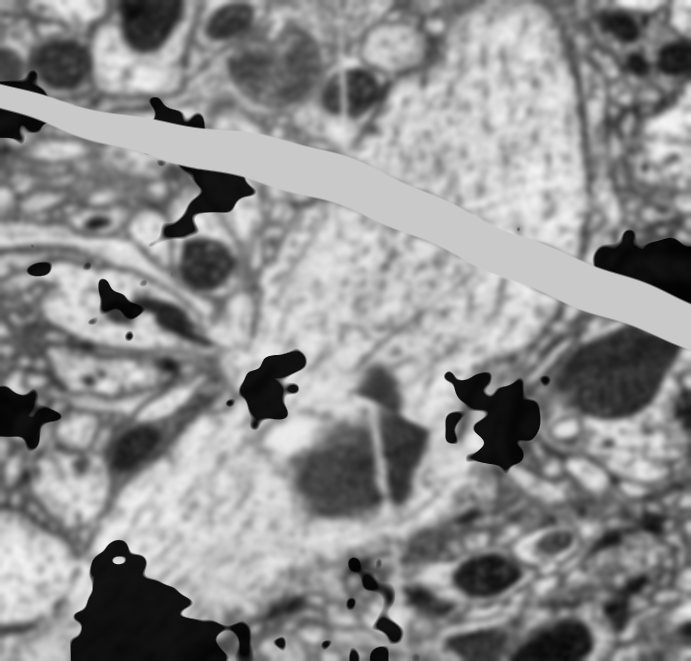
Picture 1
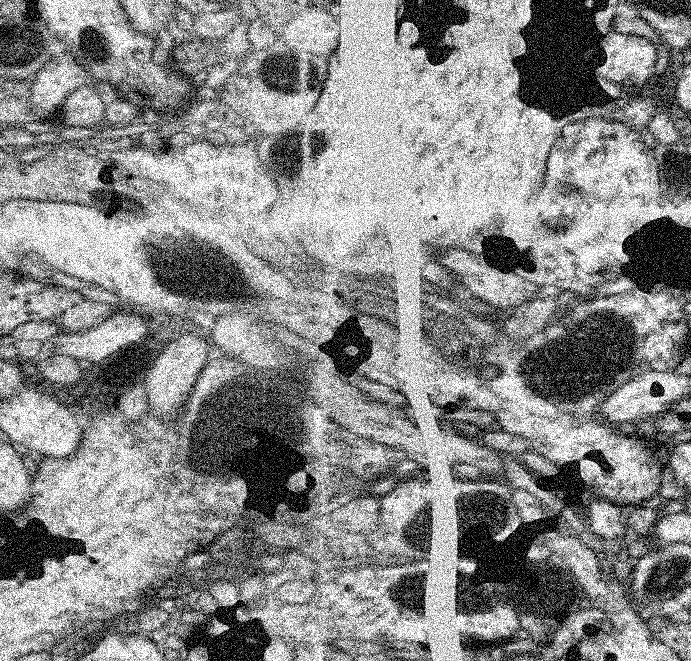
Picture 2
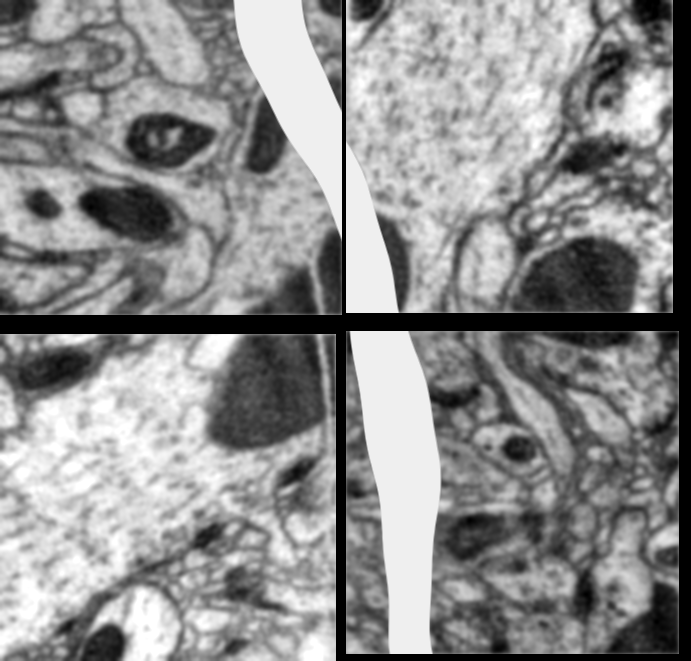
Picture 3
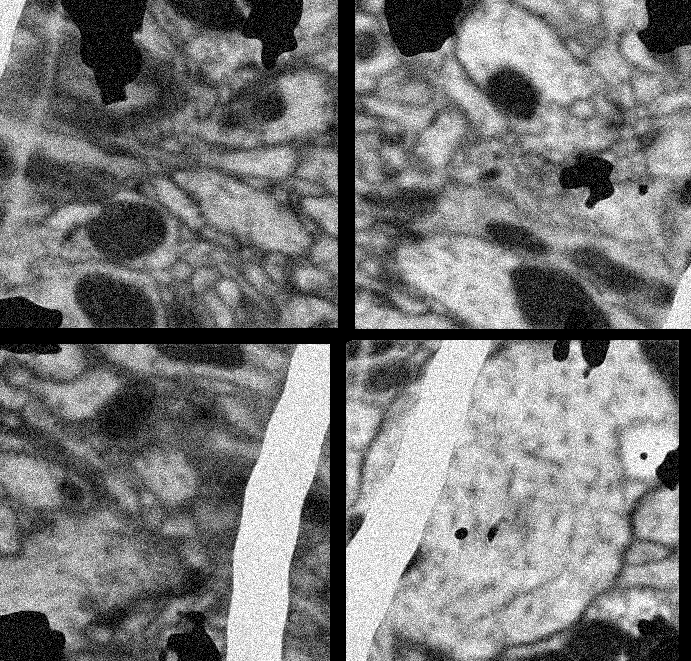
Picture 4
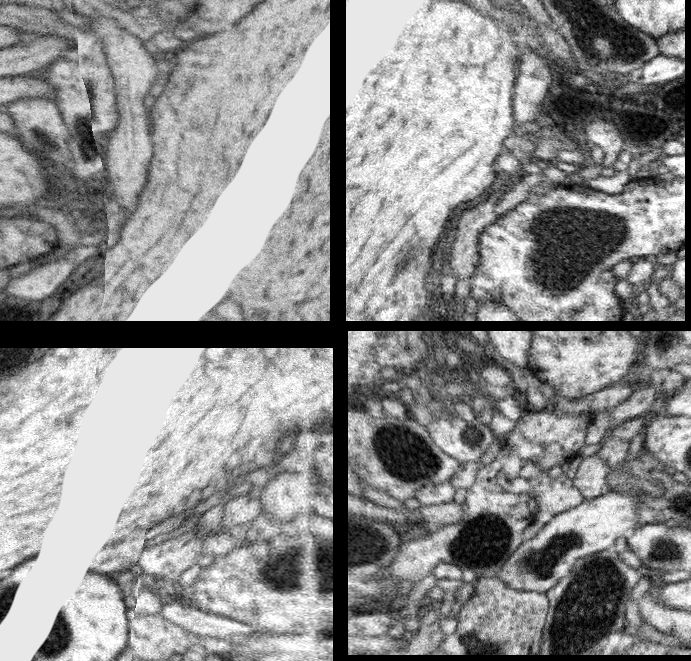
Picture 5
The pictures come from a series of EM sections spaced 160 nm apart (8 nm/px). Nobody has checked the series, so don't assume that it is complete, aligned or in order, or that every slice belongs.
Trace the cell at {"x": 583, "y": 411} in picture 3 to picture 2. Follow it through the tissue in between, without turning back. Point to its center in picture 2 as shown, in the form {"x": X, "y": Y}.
{"x": 607, "y": 522}

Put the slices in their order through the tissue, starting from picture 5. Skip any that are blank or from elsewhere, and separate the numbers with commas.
5, 1, 3, 2, 4

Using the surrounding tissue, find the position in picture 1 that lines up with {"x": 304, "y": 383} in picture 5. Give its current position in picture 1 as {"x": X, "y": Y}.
{"x": 391, "y": 510}

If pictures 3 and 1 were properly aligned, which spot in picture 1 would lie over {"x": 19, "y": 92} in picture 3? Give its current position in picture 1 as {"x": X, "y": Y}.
{"x": 84, "y": 201}

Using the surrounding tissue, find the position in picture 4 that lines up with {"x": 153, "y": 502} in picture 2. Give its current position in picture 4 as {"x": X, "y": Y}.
{"x": 138, "y": 544}

